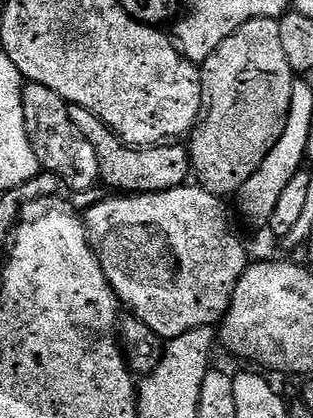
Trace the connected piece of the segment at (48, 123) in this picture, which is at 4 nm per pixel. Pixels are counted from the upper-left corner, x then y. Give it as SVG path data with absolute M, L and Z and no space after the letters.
M25 82L23 85L23 104L25 105L25 127L27 136L31 140L31 148L35 156L41 162L41 170L57 174L66 187L70 186L70 191L80 192L92 190L98 185L101 173L99 172L99 156L95 156L95 148L87 144L83 132L71 124L71 112L69 103L59 96L59 92L51 92L51 88L43 88L43 84Z

